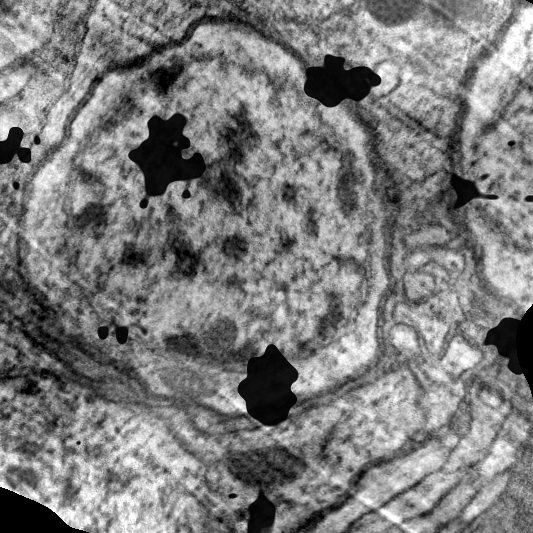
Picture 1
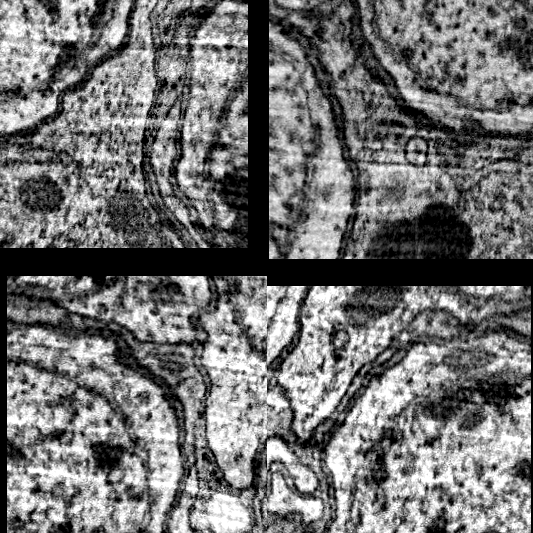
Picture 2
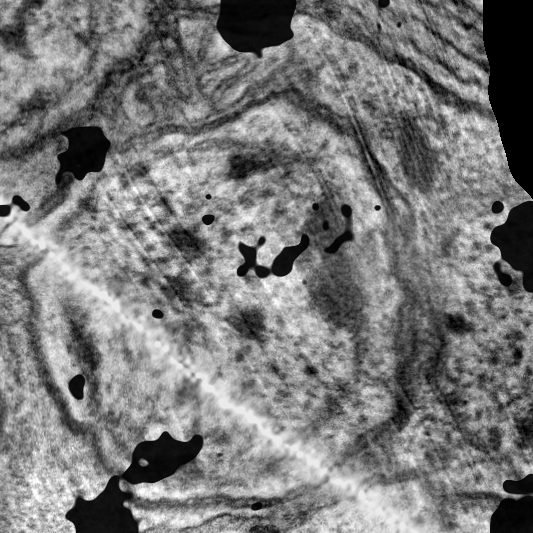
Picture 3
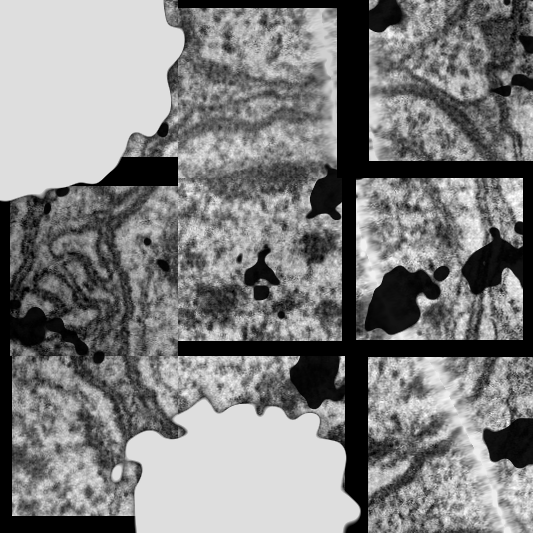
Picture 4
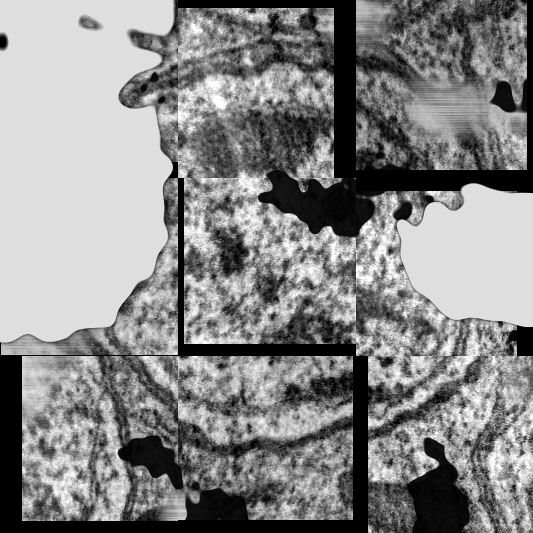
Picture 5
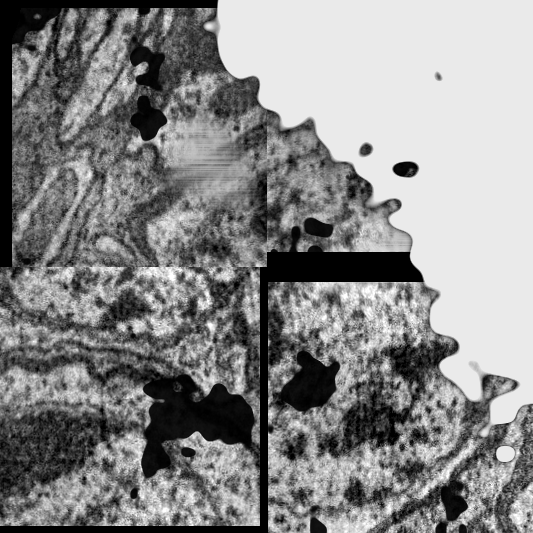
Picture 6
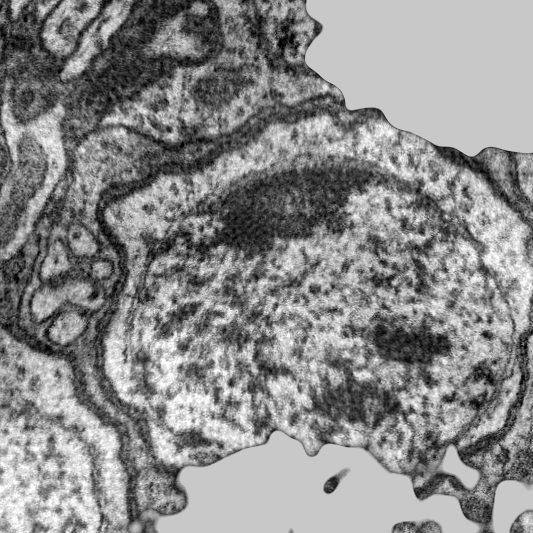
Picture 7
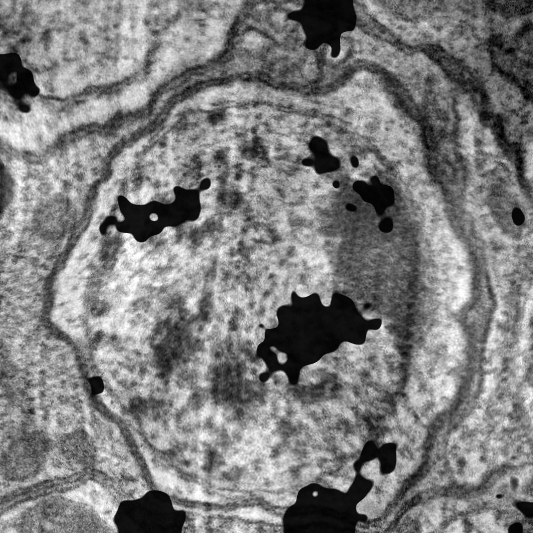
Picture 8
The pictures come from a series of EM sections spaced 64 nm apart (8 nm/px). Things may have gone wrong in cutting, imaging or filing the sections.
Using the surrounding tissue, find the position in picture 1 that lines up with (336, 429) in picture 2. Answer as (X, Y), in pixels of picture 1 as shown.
(359, 376)

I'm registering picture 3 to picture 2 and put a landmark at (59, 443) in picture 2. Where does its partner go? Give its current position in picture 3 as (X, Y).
(265, 371)

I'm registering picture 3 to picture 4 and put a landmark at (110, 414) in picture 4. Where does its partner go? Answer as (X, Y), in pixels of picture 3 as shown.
(69, 117)

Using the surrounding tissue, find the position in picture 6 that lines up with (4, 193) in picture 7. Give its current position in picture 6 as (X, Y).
(34, 209)

